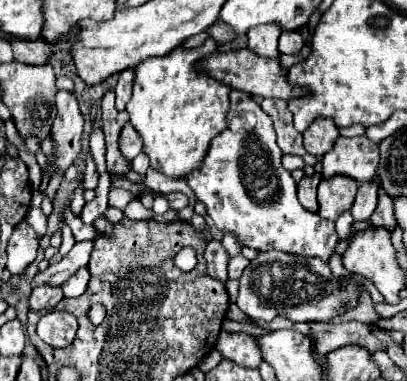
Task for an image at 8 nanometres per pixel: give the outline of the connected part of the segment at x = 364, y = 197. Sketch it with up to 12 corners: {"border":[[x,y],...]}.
{"border":[[362,183],[350,209],[368,221],[378,203],[378,183]]}

